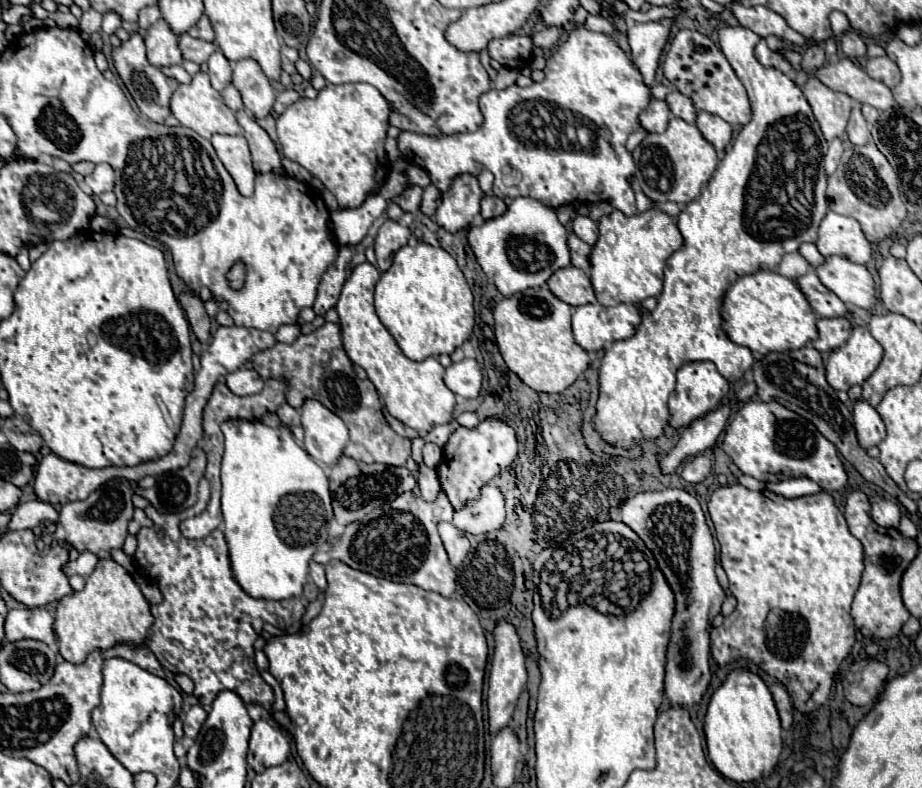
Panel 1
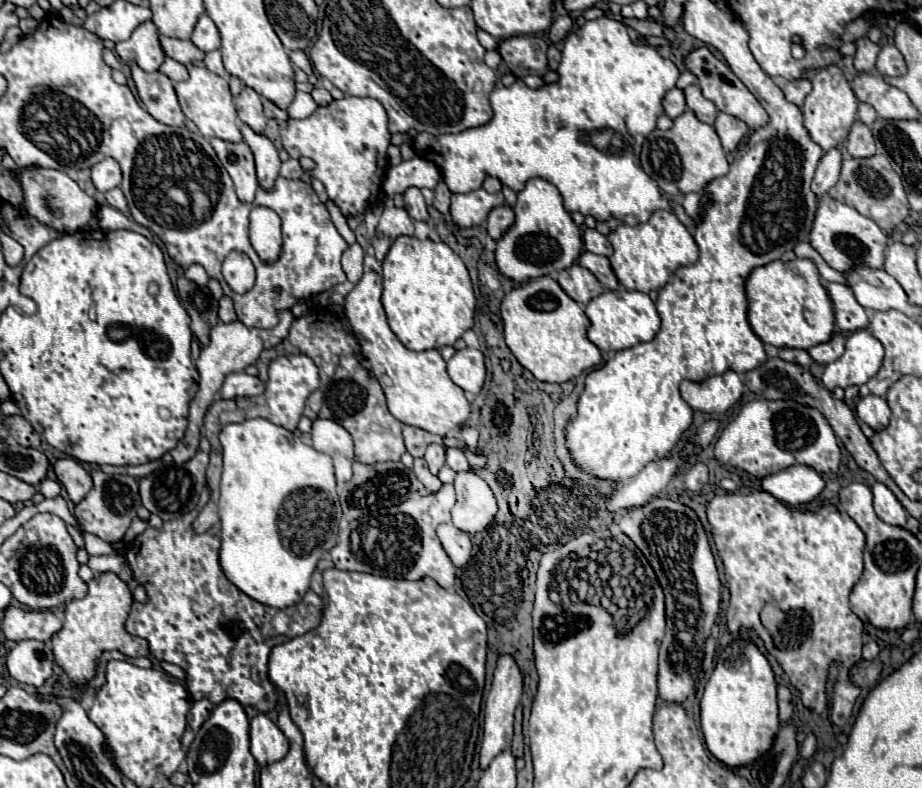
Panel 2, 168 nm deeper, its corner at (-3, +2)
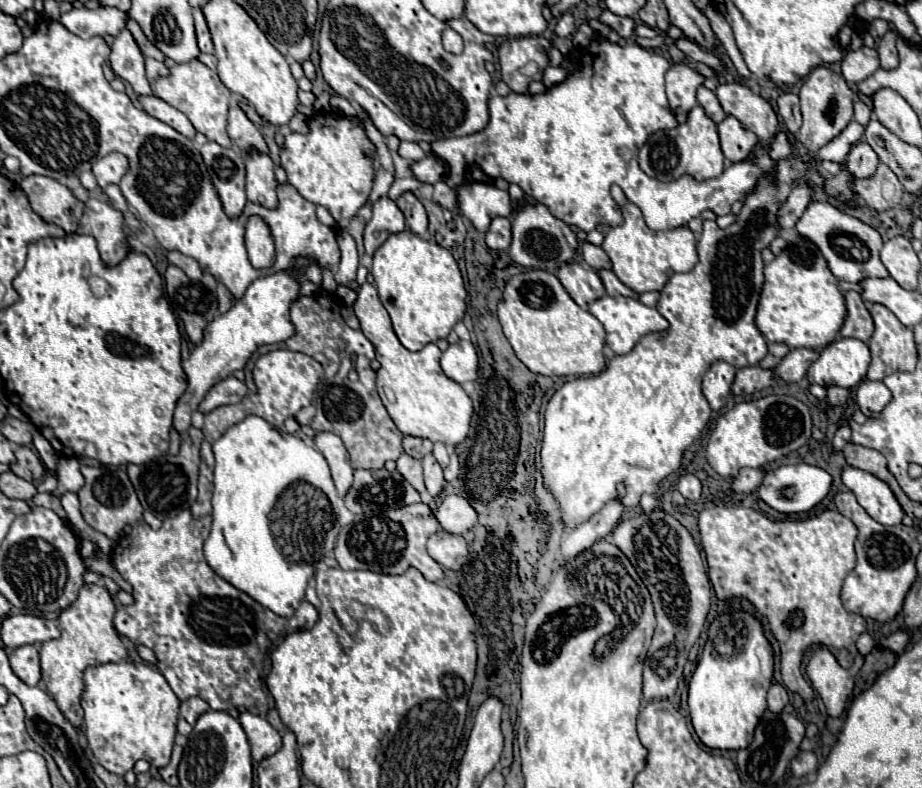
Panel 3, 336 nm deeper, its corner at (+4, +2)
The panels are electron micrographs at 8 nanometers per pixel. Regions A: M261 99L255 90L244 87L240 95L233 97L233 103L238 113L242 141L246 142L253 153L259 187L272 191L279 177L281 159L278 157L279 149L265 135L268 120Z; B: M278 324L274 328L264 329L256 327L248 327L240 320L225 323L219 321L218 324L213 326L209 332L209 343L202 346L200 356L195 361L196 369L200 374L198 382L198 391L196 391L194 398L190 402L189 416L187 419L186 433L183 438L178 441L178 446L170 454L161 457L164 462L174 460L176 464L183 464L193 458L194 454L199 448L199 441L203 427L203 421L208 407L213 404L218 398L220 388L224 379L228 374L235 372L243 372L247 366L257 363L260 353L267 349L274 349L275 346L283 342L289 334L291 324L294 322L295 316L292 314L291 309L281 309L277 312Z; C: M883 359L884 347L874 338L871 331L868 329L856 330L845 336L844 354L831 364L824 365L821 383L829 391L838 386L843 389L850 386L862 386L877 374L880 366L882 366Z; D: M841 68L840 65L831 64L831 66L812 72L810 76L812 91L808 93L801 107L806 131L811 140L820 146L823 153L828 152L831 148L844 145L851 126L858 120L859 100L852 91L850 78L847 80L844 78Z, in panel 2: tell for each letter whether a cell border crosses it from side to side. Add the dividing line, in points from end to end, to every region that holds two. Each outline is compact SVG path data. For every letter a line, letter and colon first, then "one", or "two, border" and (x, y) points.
A: two, border (239, 121), (252, 129), (264, 135)
B: one
C: one
D: one

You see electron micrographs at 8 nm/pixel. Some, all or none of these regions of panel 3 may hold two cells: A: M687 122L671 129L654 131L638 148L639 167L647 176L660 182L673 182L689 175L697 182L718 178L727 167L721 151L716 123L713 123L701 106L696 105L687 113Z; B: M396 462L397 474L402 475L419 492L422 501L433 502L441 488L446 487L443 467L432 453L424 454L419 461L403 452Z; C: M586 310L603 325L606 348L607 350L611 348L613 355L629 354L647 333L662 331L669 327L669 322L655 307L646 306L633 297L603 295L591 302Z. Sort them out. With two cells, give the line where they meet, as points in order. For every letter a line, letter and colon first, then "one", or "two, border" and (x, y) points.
A: one
B: two, border (420, 461), (425, 489), (434, 498)
C: one

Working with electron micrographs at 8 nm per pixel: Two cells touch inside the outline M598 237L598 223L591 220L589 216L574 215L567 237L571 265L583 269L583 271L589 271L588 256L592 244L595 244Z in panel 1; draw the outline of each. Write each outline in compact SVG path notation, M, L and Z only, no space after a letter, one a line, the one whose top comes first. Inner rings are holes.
M574 215L571 219L569 230L579 236L580 240L587 244L595 244L599 237L598 223L595 223L589 216Z
M571 230L568 231L567 246L570 252L571 265L575 268L583 269L583 271L589 271L589 259L588 256L591 251L592 245L583 242L579 239L579 236Z

